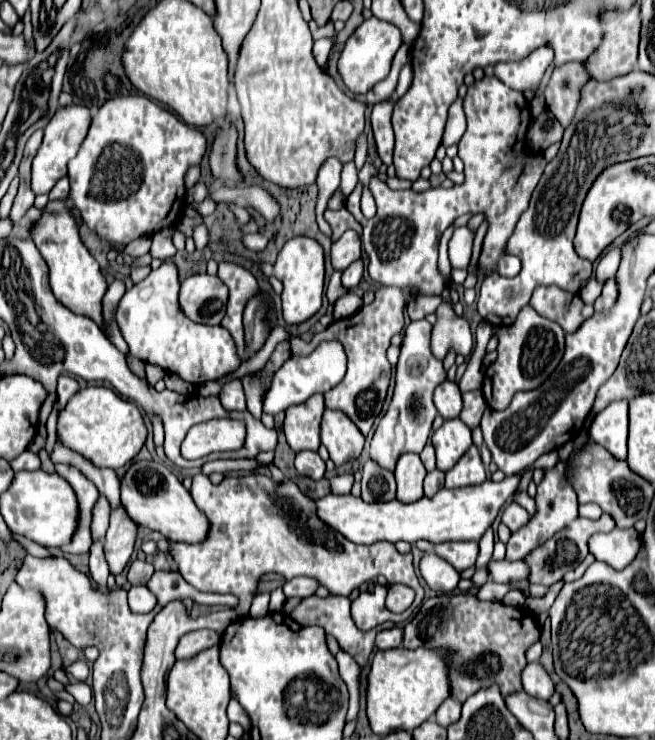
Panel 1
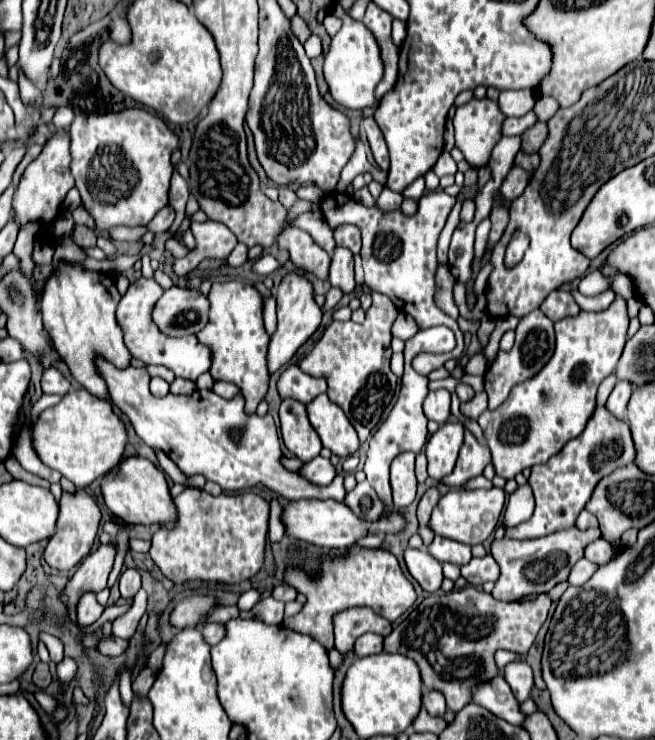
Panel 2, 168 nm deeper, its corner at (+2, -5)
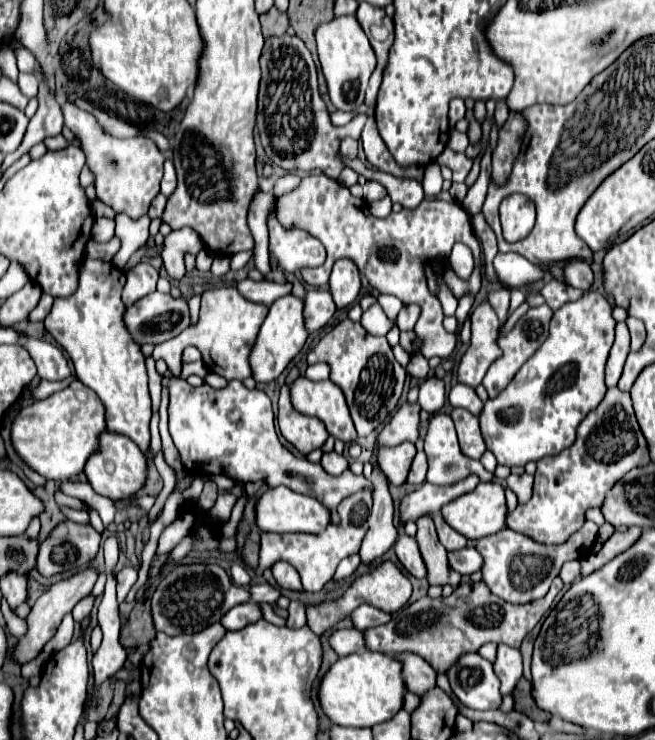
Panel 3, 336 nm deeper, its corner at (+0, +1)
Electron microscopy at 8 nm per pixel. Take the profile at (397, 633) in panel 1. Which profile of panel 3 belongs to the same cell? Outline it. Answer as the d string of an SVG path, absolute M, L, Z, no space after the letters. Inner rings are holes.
M339 629L331 635L331 647L339 655L351 655L365 649L365 635L357 629Z

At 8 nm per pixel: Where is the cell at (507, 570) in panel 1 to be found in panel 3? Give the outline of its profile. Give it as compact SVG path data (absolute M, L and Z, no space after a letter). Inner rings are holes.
M465 547L465 549L459 549L457 553L449 553L449 563L451 563L451 569L455 569L457 573L471 575L475 571L481 571L483 557L475 547Z

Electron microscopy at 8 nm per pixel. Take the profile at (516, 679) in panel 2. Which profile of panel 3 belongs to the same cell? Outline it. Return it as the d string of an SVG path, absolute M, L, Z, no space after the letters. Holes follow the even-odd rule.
M499 645L497 661L493 663L493 669L501 679L501 693L511 695L515 685L523 677L523 659L519 649L511 649L509 645Z

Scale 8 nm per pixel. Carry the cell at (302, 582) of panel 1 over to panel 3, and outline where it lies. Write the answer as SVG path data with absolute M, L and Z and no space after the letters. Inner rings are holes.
M269 583L261 585L251 585L251 597L255 603L275 603L281 597L281 591Z

